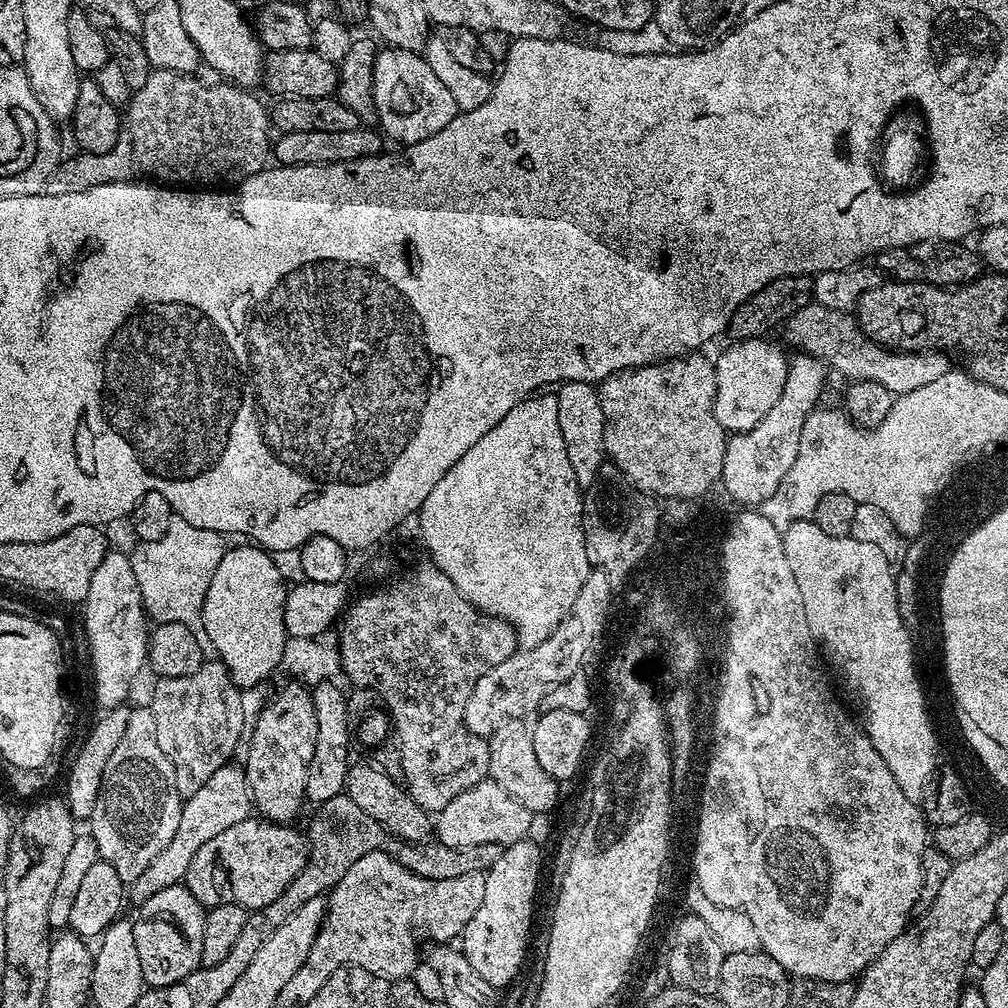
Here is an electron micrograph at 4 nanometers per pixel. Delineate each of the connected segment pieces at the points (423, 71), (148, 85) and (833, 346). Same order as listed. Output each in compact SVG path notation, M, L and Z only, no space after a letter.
M391 46L376 53L374 102L378 106L383 135L389 141L401 140L404 146L422 142L422 138L430 138L430 134L438 134L438 130L453 120L458 111L450 90L438 82L434 70L430 70L420 52L407 52L405 48Z
M153 68L152 73L146 78L146 83L141 88L135 89L131 100L126 105L126 139L132 143L132 158L137 169L145 172L145 177L156 182L163 182L168 186L195 186L200 190L212 190L217 186L239 186L243 180L250 178L254 174L263 172L270 160L270 112L264 104L253 93L248 90L241 90L228 82L220 84L203 84L192 74L175 72L174 70L162 70Z
M815 302L798 310L783 325L782 331L790 343L803 355L813 356L821 360L829 369L832 368L849 381L873 380L896 396L905 396L910 390L918 390L918 386L930 386L930 382L942 378L950 370L949 353L944 350L926 352L898 352L876 344L865 334L852 312L830 310Z

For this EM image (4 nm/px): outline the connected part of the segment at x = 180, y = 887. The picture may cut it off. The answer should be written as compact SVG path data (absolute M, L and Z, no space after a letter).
M187 883L166 886L158 894L150 894L140 905L140 913L132 920L134 946L138 946L138 962L142 962L142 978L148 988L170 986L201 967L204 905L190 894Z

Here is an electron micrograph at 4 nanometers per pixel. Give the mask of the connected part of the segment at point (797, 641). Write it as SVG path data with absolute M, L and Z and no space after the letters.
M740 510L731 517L731 522L735 528L727 542L727 593L728 602L734 610L735 625L731 633L728 672L724 674L724 691L721 692L718 747L711 752L703 820L694 834L694 882L702 894L710 898L710 902L723 908L733 908L735 912L744 912L746 918L754 922L754 930L758 930L760 948L774 958L774 962L781 964L785 972L802 980L821 980L827 984L852 982L908 927L922 890L922 854L930 844L930 828L921 805L902 794L898 782L894 782L894 774L890 774L890 768L882 762L882 754L874 750L868 733L857 721L855 724L844 713L843 706L832 697L832 688L820 669L818 641L812 637L806 622L806 610L802 610L802 593L798 590L798 582L794 582L794 570L790 570L790 564L786 562L781 529L773 531L775 523L770 522L770 518L766 518L760 510Z

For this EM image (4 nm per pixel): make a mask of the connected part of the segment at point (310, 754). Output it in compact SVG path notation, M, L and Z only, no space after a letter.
M290 682L294 684L284 684L271 697L270 695L265 699L264 709L258 714L256 728L253 730L252 740L248 742L249 752L246 763L243 765L243 771L248 779L248 789L251 792L251 801L254 805L255 811L260 811L259 815L265 820L270 820L274 824L288 824L300 812L300 807L305 807L306 801L304 798L304 791L306 790L306 770L310 766L310 758L314 758L314 742L318 738L318 718L314 718L314 702L312 701L312 693L303 683Z

